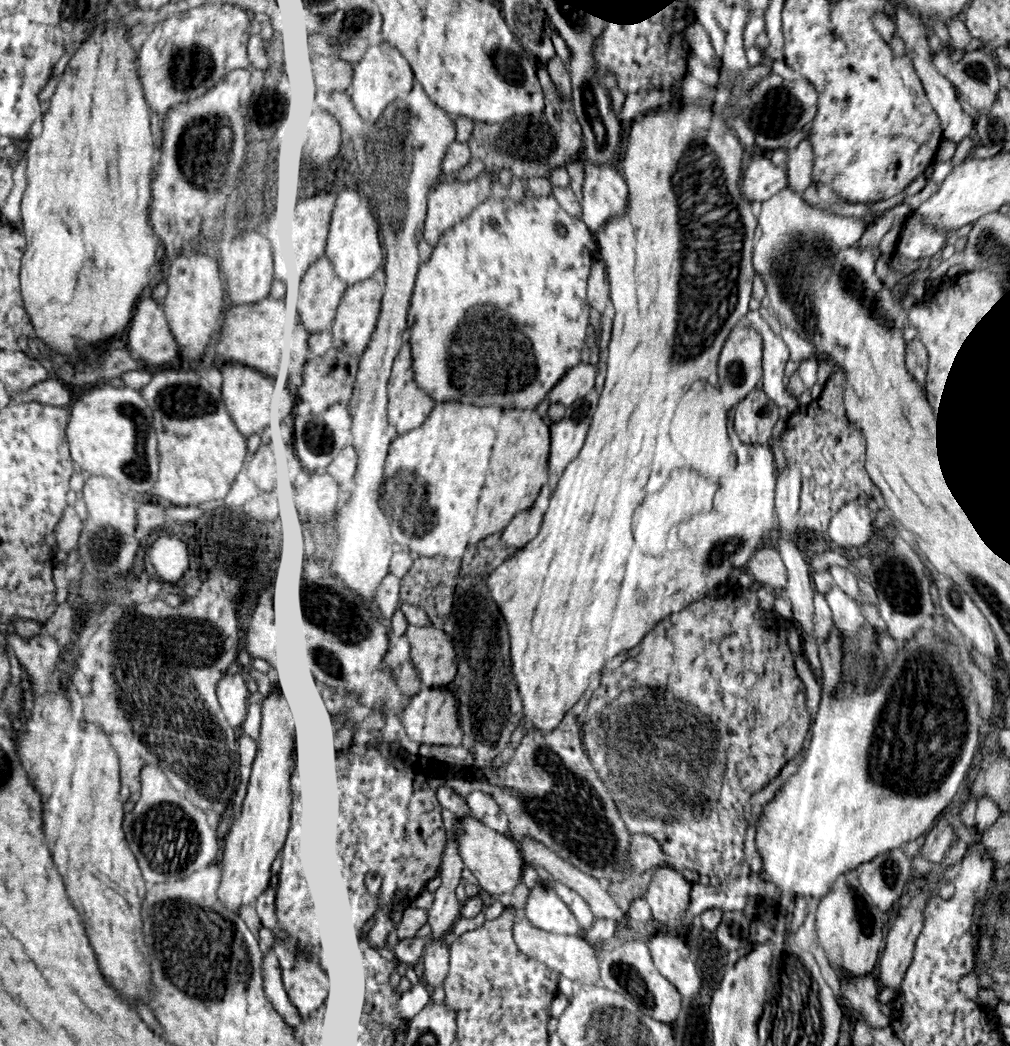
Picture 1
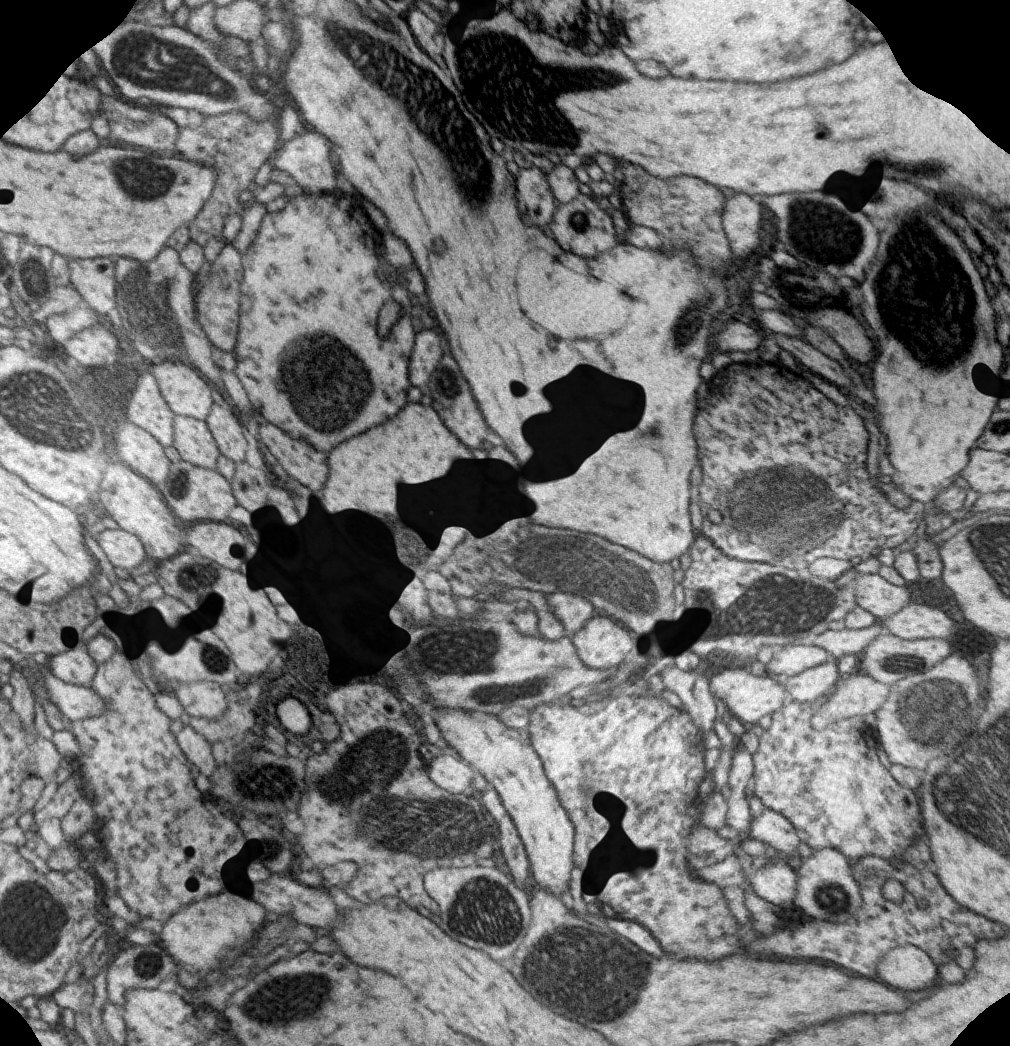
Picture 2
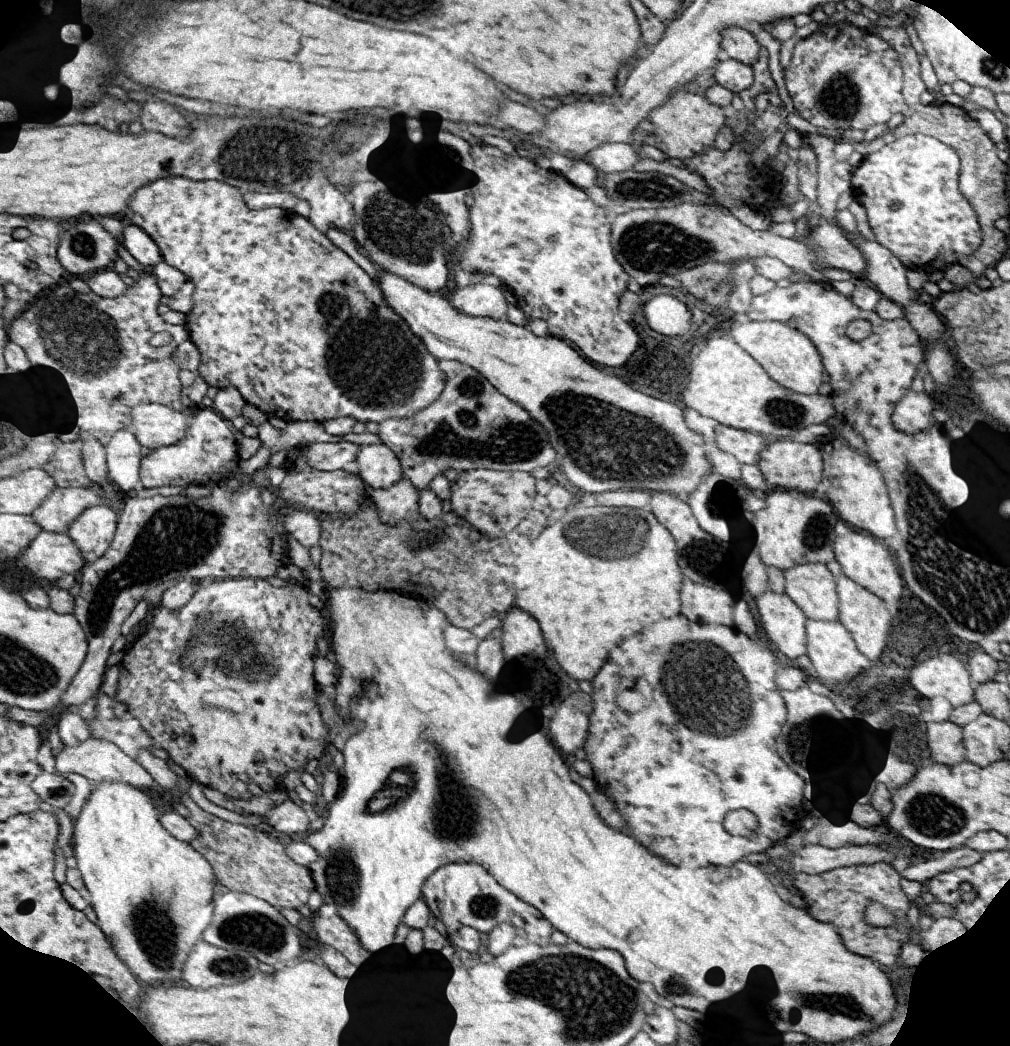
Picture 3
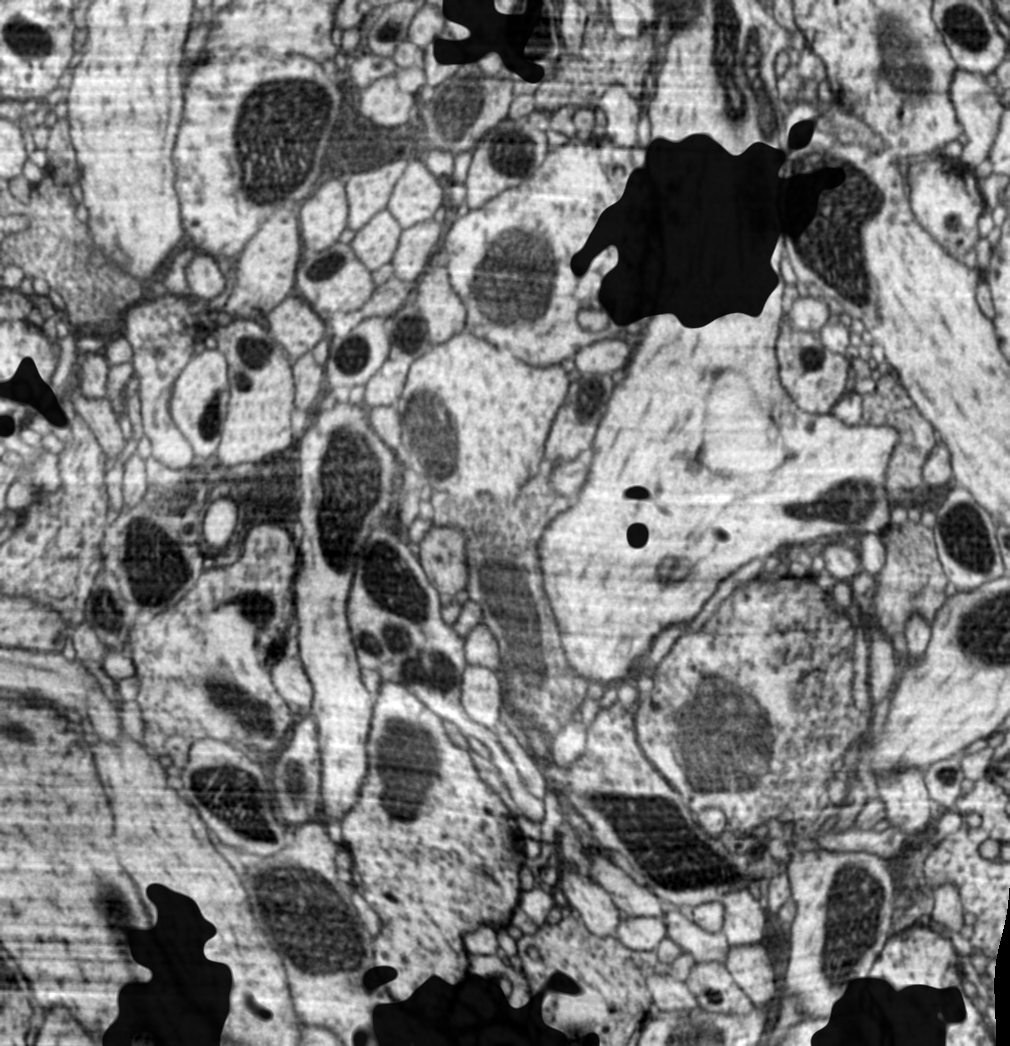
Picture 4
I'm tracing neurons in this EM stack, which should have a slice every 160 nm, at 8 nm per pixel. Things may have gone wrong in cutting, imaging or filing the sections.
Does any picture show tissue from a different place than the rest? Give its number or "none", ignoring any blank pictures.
none

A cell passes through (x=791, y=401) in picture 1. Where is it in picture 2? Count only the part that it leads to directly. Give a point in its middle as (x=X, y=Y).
(x=564, y=184)

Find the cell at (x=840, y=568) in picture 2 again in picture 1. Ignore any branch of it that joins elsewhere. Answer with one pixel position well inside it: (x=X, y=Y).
(x=646, y=853)

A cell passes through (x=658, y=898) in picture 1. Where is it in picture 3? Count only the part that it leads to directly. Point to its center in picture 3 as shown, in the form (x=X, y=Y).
(x=48, y=555)

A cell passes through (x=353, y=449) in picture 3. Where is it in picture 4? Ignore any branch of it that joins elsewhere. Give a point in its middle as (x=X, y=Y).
(x=528, y=768)

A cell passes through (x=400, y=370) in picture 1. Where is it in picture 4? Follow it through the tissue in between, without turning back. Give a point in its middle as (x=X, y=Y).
(x=445, y=311)

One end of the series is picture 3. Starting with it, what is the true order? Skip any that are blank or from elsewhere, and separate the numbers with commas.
3, 4, 2, 1

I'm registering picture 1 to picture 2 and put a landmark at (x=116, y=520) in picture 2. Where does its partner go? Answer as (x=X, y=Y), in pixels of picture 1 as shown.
(x=176, y=301)

